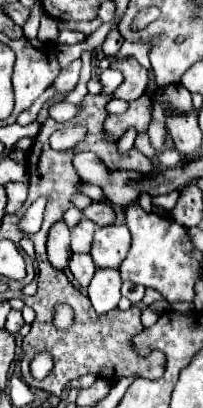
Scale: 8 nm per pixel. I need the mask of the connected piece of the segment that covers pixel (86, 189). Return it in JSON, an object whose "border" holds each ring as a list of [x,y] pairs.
{"border":[[[87,184],[87,186],[83,186],[83,190],[81,190],[83,194],[87,194],[93,202],[107,202],[107,198],[105,198],[105,192],[103,192],[103,188],[101,186],[91,186],[91,184]]]}

